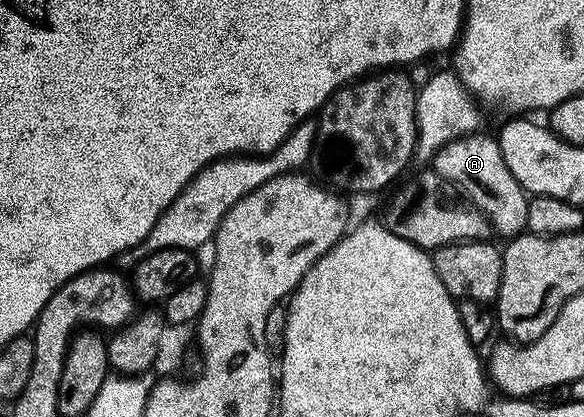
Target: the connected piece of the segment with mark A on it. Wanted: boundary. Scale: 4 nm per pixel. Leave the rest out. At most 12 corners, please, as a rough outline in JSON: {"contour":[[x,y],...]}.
{"contour":[[499,141],[446,144],[434,170],[497,235],[527,231],[530,195]]}

